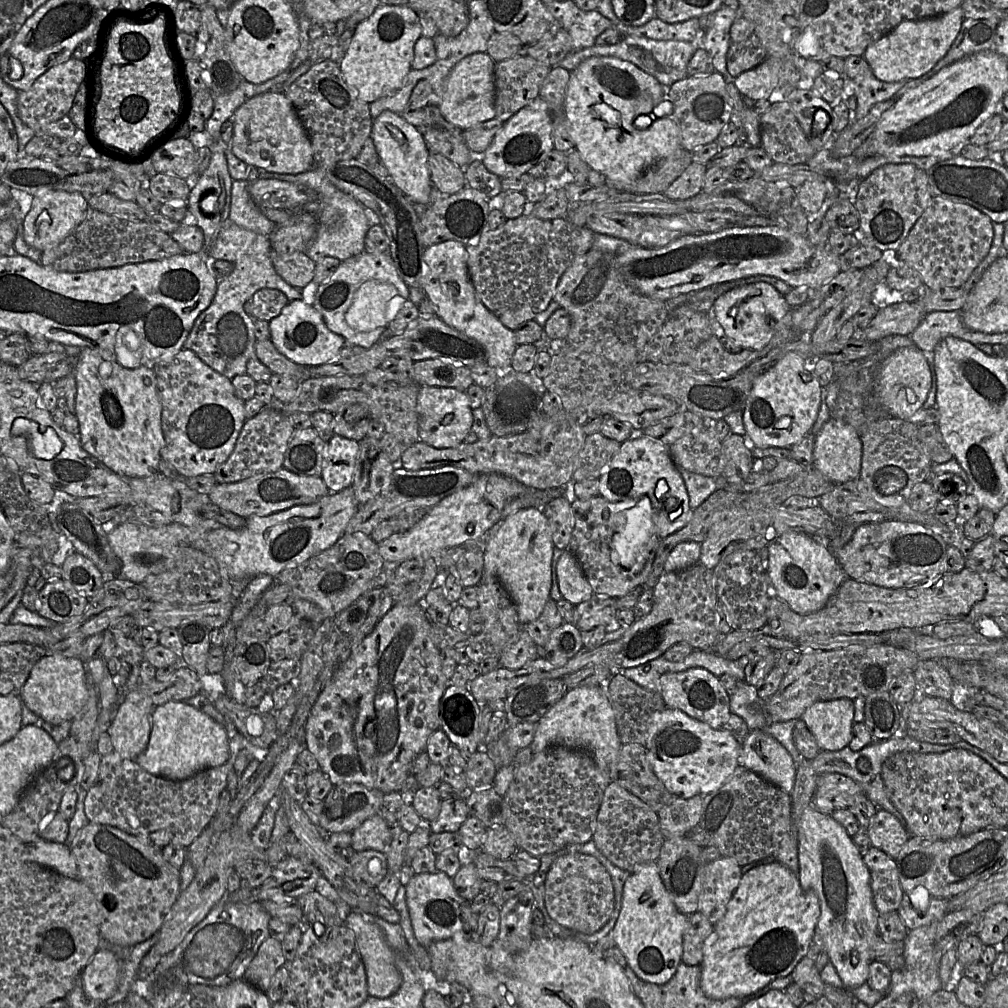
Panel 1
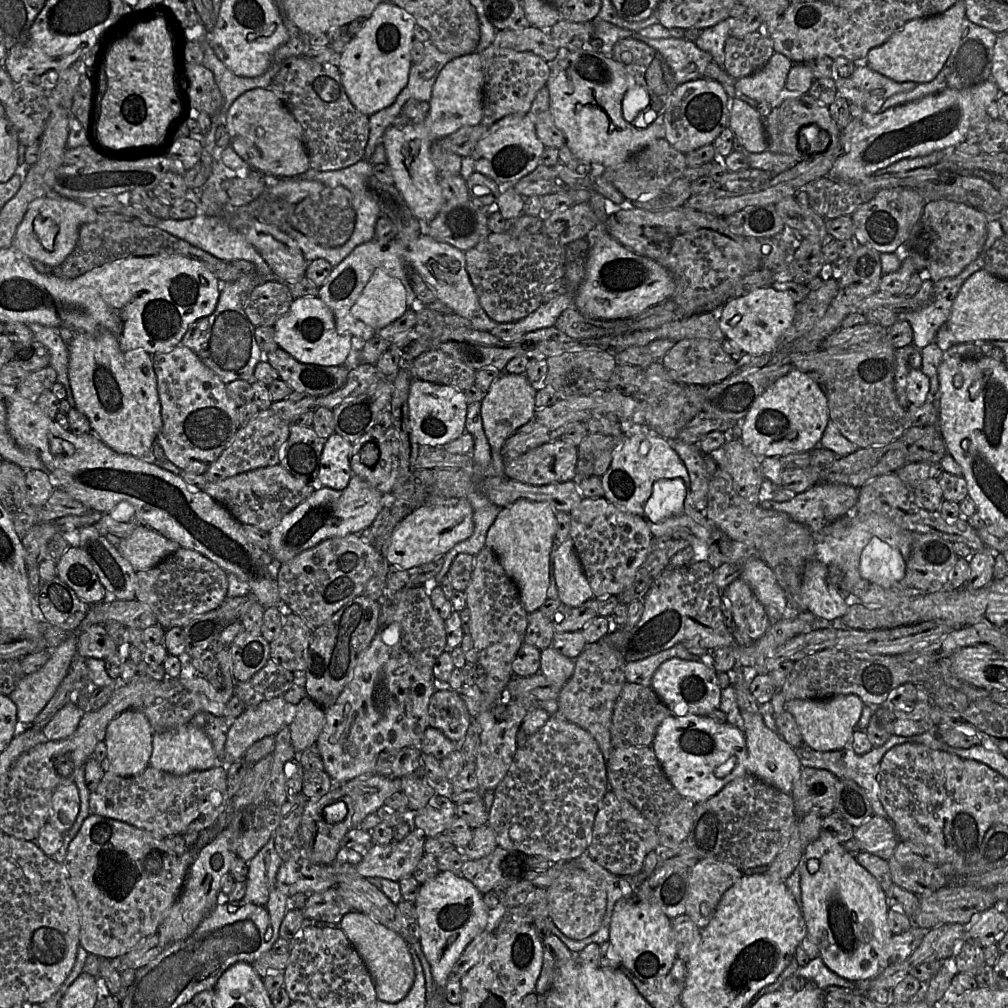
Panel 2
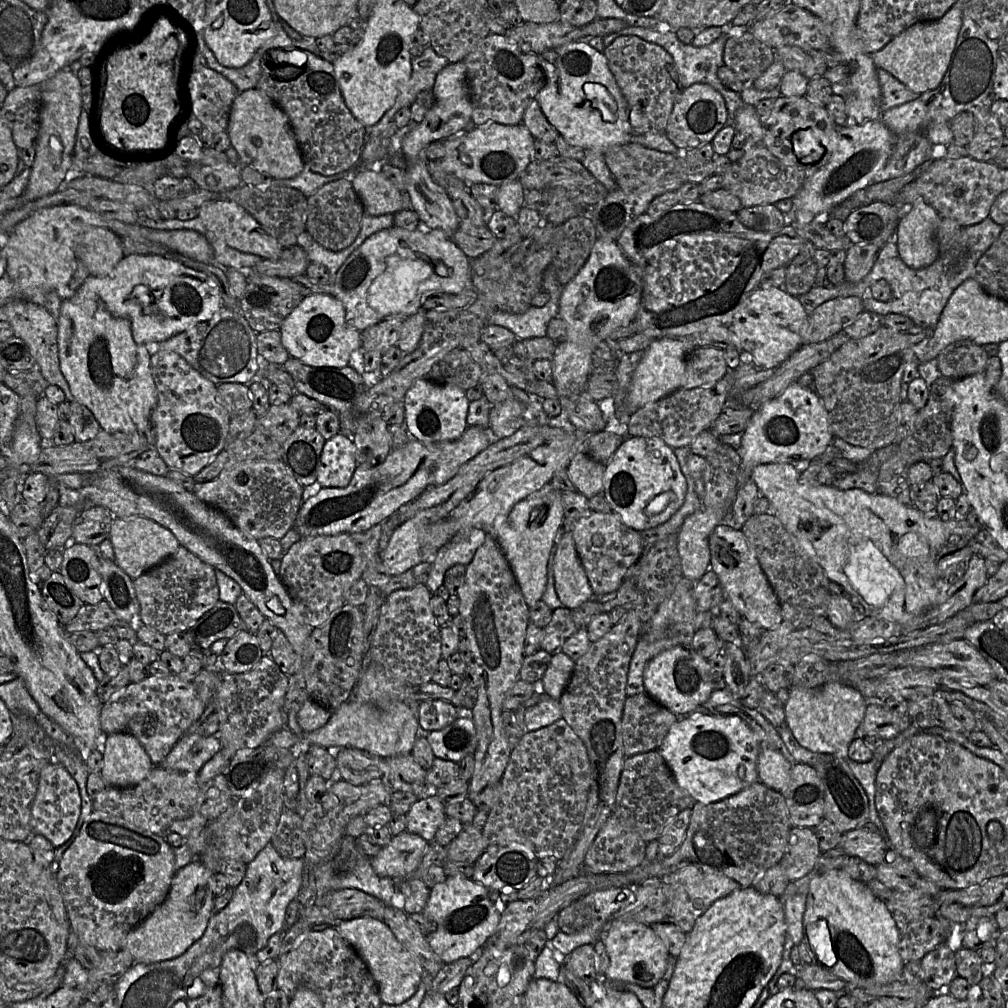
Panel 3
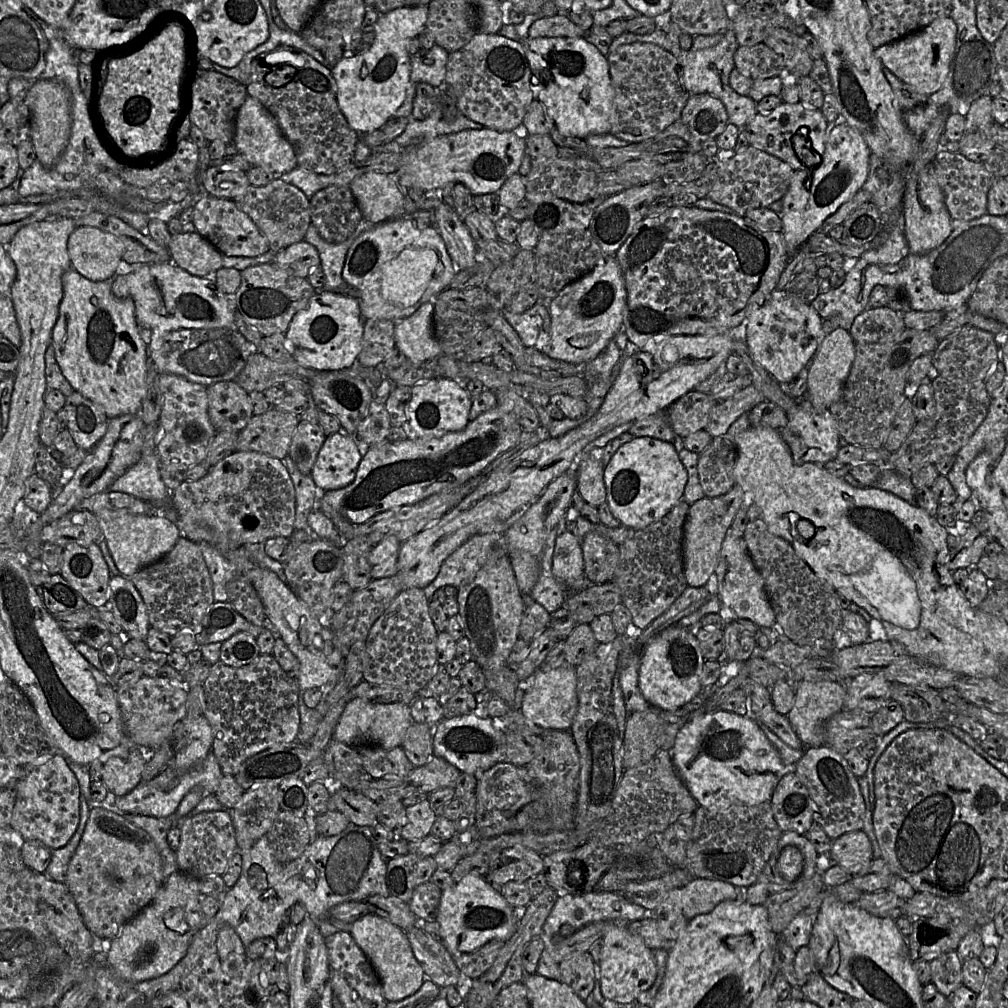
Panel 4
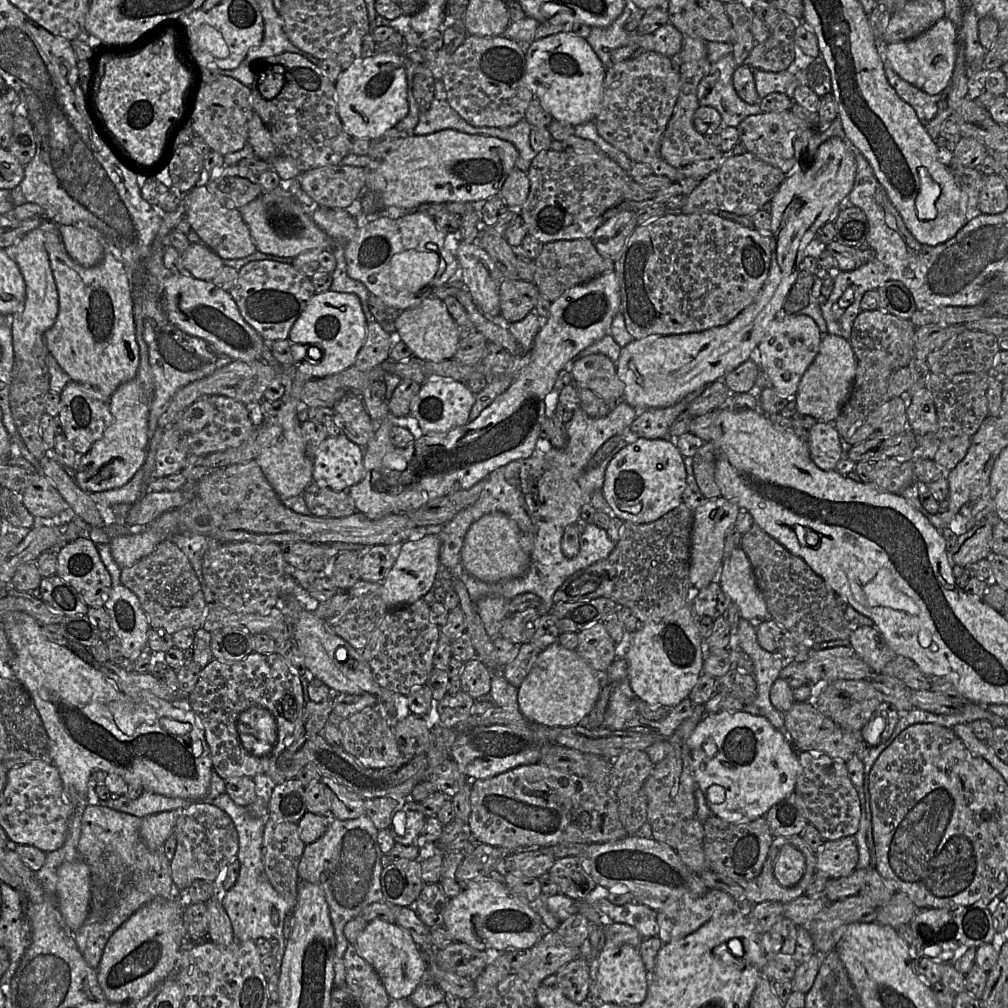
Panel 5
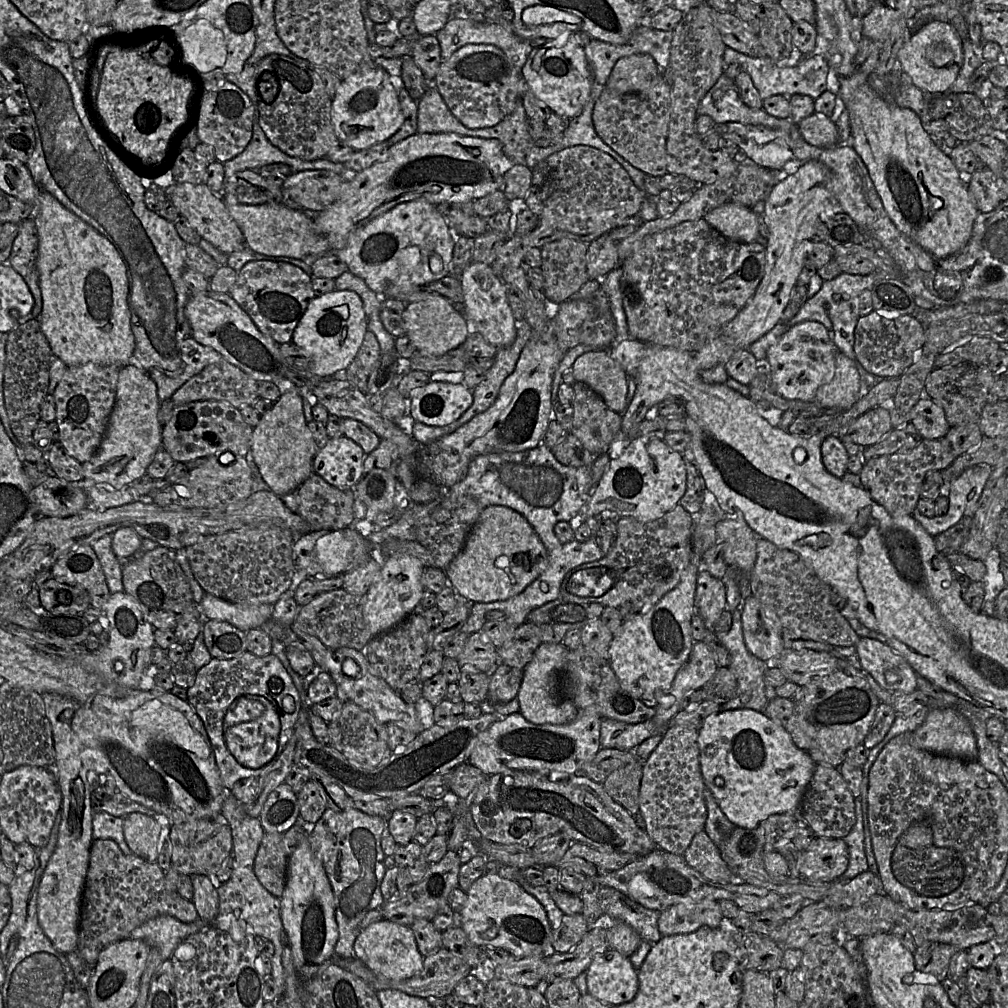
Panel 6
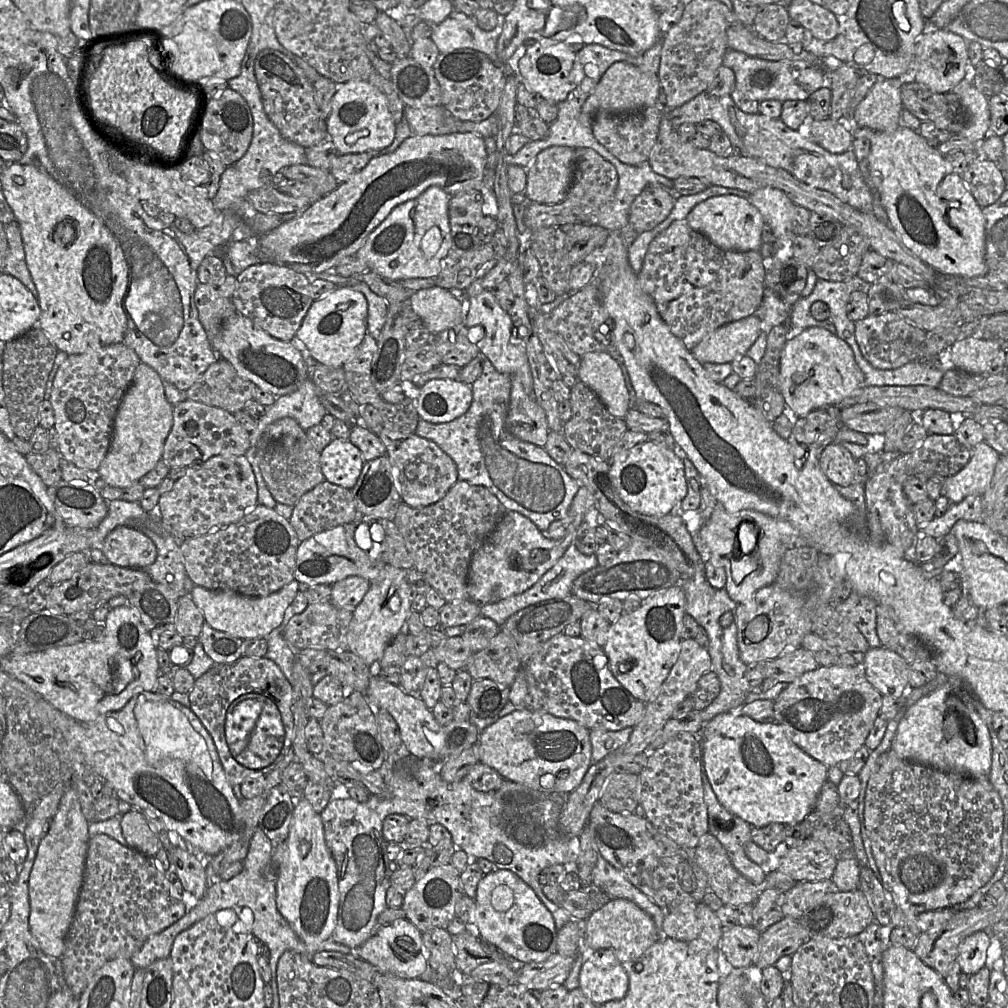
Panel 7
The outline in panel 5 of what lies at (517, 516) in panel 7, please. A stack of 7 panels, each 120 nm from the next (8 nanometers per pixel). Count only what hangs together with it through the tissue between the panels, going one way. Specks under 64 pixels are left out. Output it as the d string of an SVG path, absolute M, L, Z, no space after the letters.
M491 512L469 527L461 548L461 560L469 574L484 582L519 577L529 565L528 542L514 520L502 512Z

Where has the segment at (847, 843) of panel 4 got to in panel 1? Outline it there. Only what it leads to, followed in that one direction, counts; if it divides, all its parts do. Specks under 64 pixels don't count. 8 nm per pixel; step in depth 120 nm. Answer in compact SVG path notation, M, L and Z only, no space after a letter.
M878 809L867 829L871 846L895 859L910 838L906 827L891 813Z

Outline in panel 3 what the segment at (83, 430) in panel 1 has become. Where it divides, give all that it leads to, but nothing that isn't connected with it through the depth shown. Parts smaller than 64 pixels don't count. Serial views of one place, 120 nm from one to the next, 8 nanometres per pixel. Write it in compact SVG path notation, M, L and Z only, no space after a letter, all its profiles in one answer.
M76 292L62 299L57 321L60 370L75 401L86 406L109 433L143 432L157 403L157 390L151 374L151 356L159 343L137 344L132 337L131 323L112 315L103 301L92 292Z

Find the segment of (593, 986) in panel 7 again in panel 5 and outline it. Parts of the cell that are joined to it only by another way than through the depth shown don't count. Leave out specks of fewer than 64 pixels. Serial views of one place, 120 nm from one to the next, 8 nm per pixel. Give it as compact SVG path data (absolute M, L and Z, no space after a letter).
M606 941L598 952L597 988L604 1003L640 1005L648 989L647 971L638 948L628 945L609 945Z

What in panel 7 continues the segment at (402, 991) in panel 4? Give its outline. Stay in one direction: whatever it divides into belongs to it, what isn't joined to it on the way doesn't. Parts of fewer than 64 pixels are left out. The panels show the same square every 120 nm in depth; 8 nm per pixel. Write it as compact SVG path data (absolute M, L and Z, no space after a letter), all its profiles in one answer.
M397 919L378 925L373 935L353 952L358 958L382 971L403 979L417 979L428 971L422 934L408 919Z

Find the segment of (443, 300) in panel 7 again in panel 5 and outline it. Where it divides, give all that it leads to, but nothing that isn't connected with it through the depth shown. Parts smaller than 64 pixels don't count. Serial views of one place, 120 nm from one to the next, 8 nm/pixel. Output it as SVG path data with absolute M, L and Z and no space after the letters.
M427 297L419 305L401 311L395 323L396 340L403 341L412 356L433 362L452 359L460 342L460 330L449 314L444 302L436 297Z

